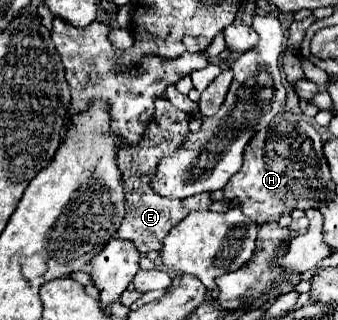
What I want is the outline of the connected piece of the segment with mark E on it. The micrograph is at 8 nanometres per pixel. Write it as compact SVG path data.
M163 97L155 105L155 119L149 123L143 139L139 141L137 147L121 147L117 151L117 167L121 171L121 181L123 181L123 191L125 191L125 219L117 229L117 237L131 241L139 253L149 253L149 251L159 251L163 245L163 237L173 229L181 219L185 219L191 211L207 211L211 207L209 195L195 195L191 199L163 199L159 195L153 195L149 189L151 175L155 175L155 167L163 155L169 155L183 143L185 135L189 133L189 121L191 117L183 111L177 111L171 107L171 103Z

